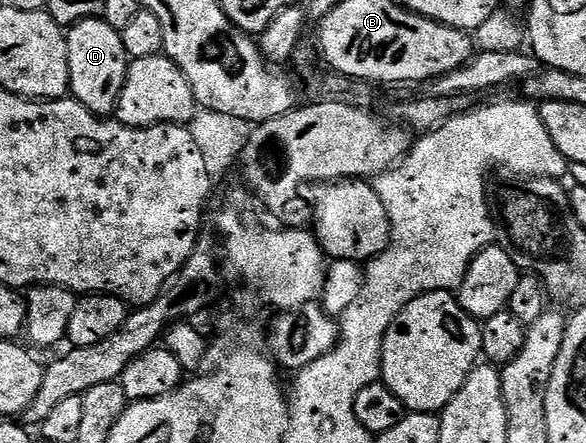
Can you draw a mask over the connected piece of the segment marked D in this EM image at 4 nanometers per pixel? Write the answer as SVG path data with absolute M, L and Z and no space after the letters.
M104 19L83 20L67 29L68 61L70 62L71 99L76 100L86 110L101 118L113 115L118 106L118 98L122 94L122 86L126 82L129 59L122 46L120 33L114 30Z

